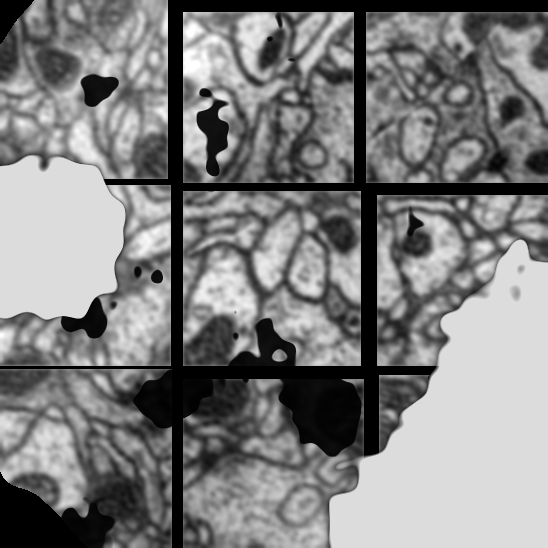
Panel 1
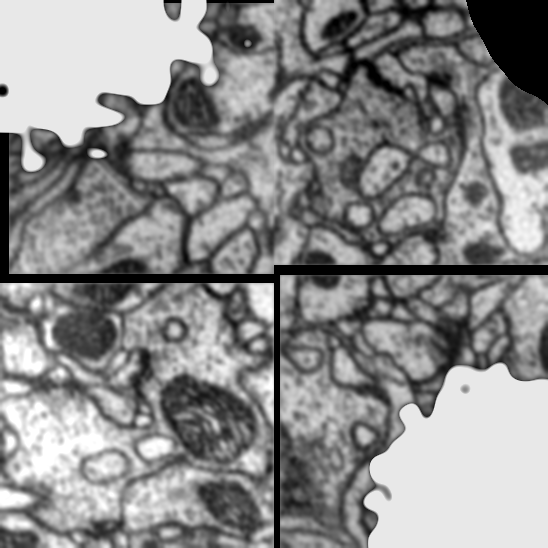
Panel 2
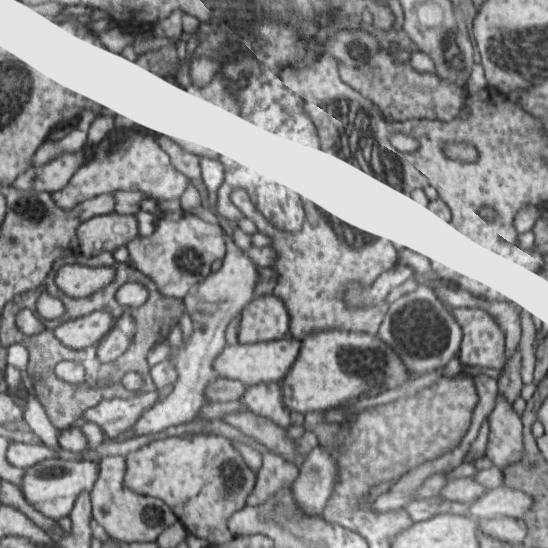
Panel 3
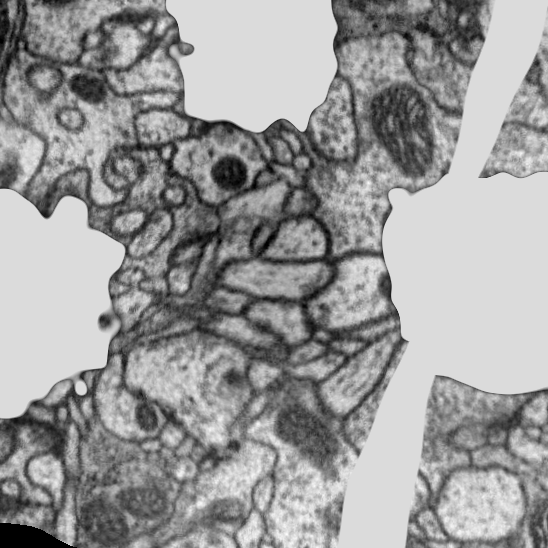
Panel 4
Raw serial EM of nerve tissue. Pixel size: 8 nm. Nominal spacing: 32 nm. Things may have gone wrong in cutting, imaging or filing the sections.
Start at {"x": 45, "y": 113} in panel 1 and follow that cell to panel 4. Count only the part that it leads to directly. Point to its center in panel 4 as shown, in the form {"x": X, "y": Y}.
{"x": 263, "y": 492}

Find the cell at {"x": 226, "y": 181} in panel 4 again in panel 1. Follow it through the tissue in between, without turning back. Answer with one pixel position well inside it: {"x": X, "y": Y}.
{"x": 432, "y": 250}

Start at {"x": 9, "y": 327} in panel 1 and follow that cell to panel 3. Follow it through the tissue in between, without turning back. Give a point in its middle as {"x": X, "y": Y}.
{"x": 502, "y": 503}

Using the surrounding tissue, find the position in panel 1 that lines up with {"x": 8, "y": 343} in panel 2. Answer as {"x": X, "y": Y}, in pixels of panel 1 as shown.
{"x": 145, "y": 431}

